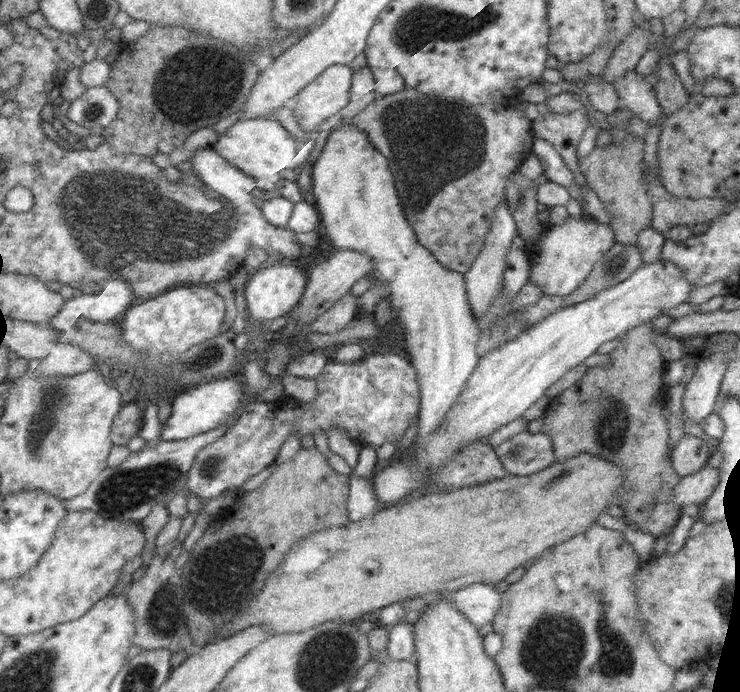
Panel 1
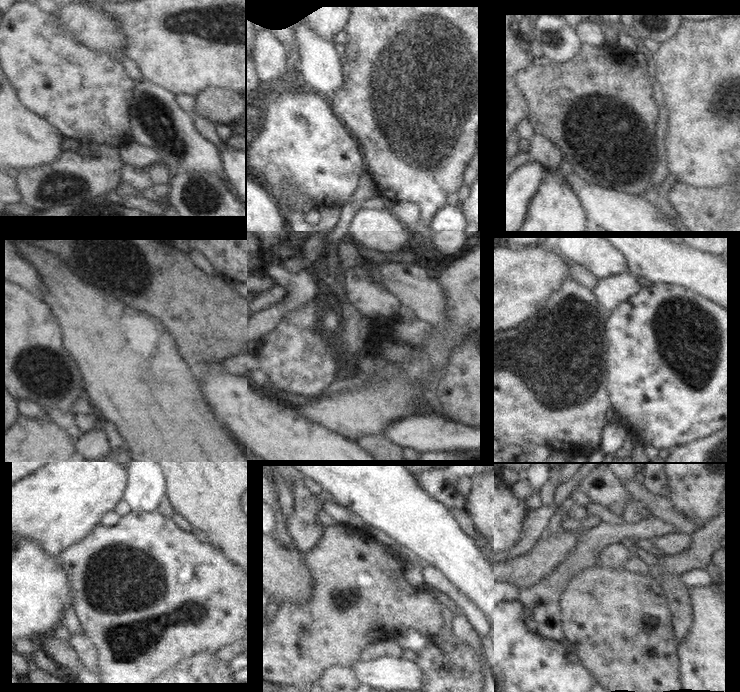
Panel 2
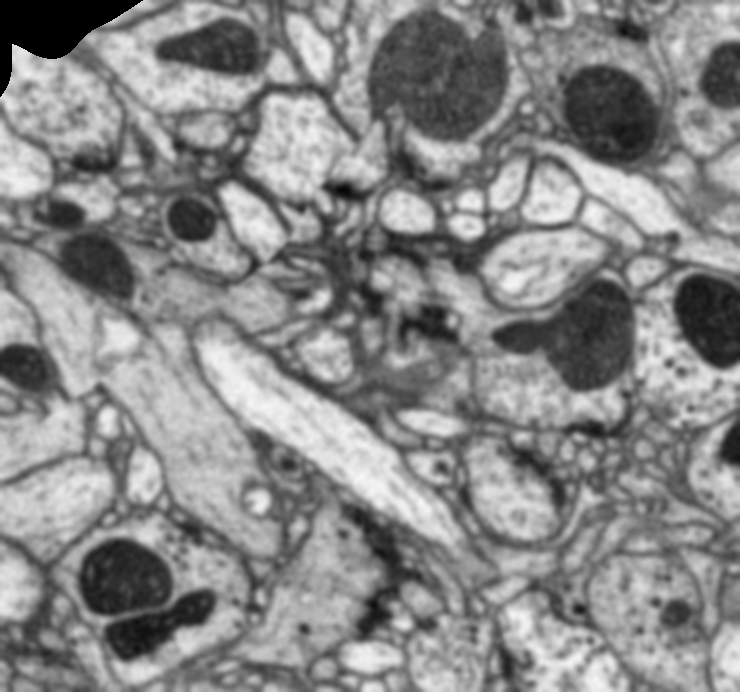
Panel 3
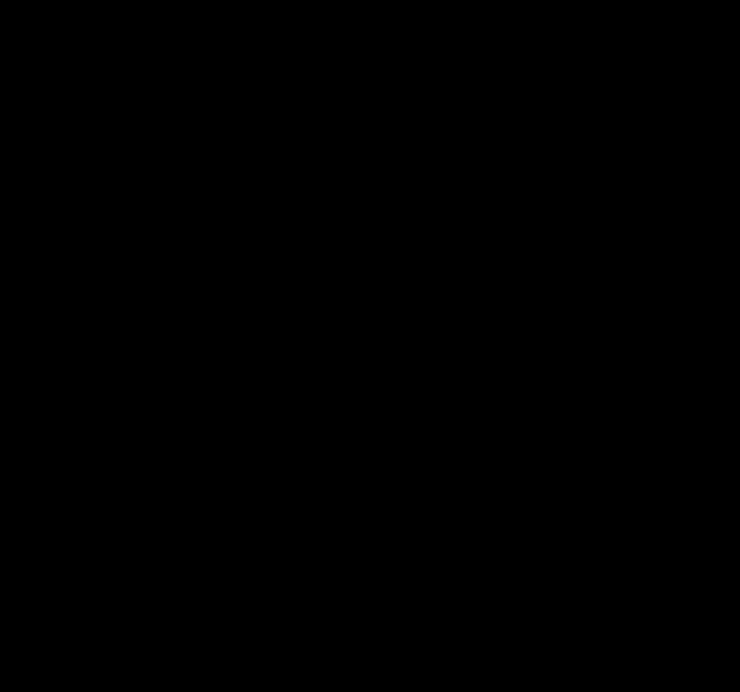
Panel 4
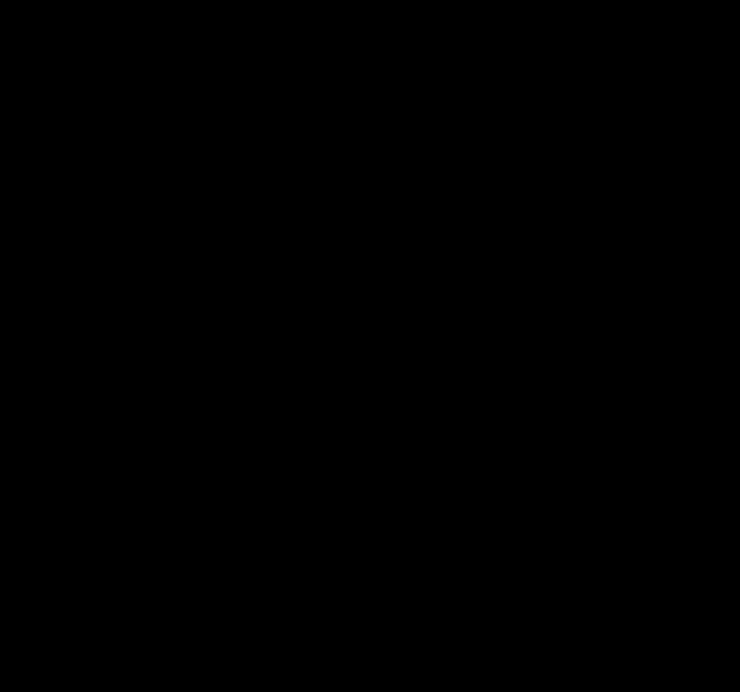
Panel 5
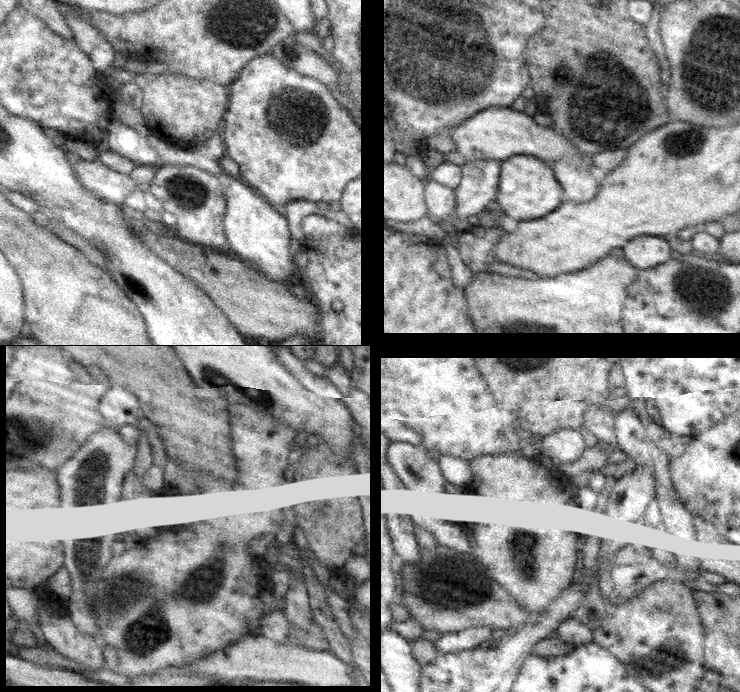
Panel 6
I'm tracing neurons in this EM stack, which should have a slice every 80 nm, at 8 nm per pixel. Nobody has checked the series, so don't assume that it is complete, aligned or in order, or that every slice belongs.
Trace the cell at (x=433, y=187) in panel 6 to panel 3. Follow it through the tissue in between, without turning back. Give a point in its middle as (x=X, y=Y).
(x=468, y=227)

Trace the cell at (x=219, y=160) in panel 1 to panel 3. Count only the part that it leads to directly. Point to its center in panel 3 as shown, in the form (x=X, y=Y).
(x=505, y=191)

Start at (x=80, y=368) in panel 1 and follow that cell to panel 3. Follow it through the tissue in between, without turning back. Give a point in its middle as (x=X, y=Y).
(x=281, y=68)

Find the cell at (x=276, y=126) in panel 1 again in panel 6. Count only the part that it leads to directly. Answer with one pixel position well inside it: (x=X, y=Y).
(x=527, y=189)

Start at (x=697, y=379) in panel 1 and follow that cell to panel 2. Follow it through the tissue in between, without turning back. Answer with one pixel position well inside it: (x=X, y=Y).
(x=390, y=673)

